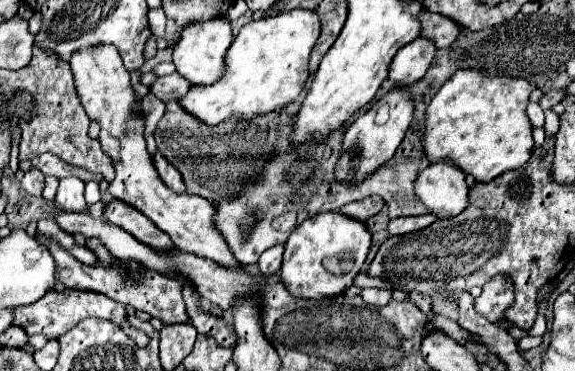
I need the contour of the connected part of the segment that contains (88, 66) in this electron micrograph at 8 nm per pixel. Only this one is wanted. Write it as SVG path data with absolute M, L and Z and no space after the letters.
M96 45L90 49L80 49L78 53L72 53L70 67L74 73L78 97L90 119L96 119L100 123L102 149L112 157L116 167L116 177L108 187L110 195L142 211L150 221L156 223L158 229L170 235L176 249L218 261L218 265L226 265L228 269L244 269L242 265L238 265L238 261L234 261L234 253L230 253L226 239L222 239L222 233L218 233L218 227L214 225L216 207L202 197L178 195L166 185L162 185L162 179L158 177L146 151L144 119L140 119L142 107L132 91L130 73L122 65L122 55L118 53L118 49L114 49L114 45Z

